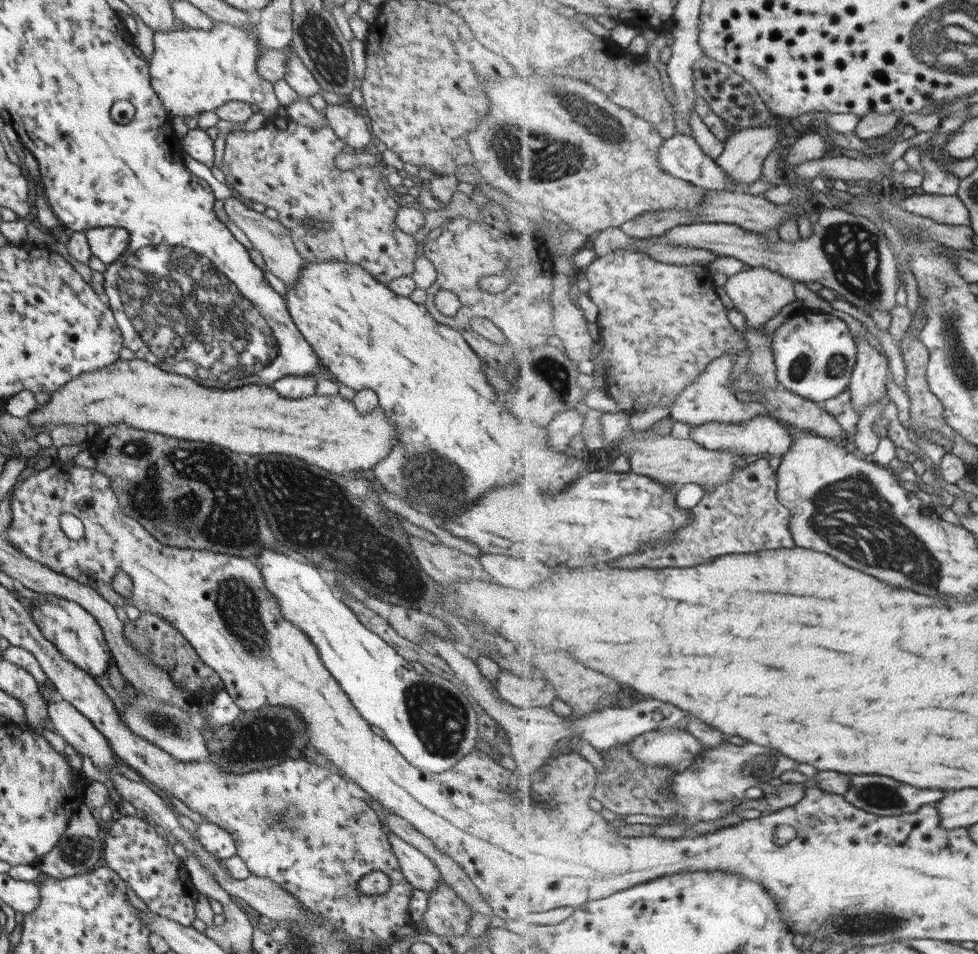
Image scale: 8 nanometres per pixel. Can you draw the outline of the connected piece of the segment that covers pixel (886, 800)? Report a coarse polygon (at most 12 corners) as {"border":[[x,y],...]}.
{"border":[[853,775],[844,794],[881,816],[938,803],[943,789],[921,789],[887,776]]}

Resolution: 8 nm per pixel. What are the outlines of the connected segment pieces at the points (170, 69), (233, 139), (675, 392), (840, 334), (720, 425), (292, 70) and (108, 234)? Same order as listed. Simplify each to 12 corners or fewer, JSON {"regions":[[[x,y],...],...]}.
{"regions":[[[153,31],[149,84],[171,118],[262,86],[256,34]],[[275,114],[224,136],[235,196],[304,262],[384,284],[420,251],[385,167],[339,170],[329,127]],[[639,250],[582,274],[607,394],[671,407],[745,352],[703,265]],[[791,316],[772,335],[778,381],[822,402],[849,390],[849,324]],[[758,416],[747,424],[697,425],[692,439],[708,450],[787,455],[790,428]],[[291,44],[283,47],[284,81],[299,98],[320,86]],[[118,227],[85,231],[90,254],[105,265],[123,256],[130,239]]]}

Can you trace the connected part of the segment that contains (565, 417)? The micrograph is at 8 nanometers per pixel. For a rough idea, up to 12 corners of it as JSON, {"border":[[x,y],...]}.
{"border":[[577,408],[556,414],[548,427],[553,450],[570,452],[583,430]]}

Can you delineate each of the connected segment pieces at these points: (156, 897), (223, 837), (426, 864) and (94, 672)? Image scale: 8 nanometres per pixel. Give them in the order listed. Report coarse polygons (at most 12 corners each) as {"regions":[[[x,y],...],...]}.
{"regions":[[[125,815],[106,866],[149,912],[189,927],[198,892],[155,826]],[[196,824],[198,842],[218,860],[236,854],[232,835],[216,824]],[[386,829],[400,871],[425,893],[443,880],[433,861]],[[49,593],[27,613],[43,638],[91,678],[111,656],[101,627]]]}

